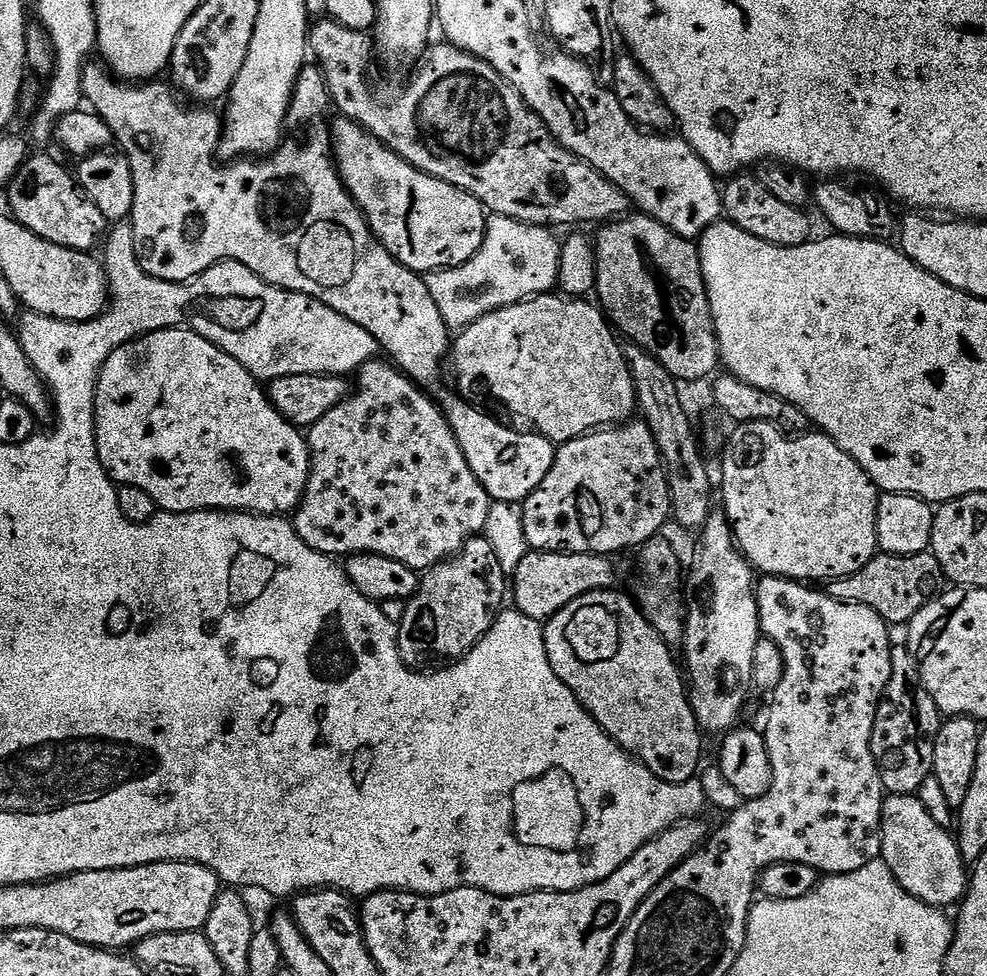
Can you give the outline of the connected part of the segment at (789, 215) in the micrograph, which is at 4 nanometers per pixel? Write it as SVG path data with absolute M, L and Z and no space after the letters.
M737 174L723 185L722 212L732 223L746 230L746 234L754 234L754 238L762 238L762 242L770 242L774 246L802 246L814 236L812 224L808 221L809 213L774 198L774 194L770 194L770 190L766 190L766 186L762 186L752 174Z

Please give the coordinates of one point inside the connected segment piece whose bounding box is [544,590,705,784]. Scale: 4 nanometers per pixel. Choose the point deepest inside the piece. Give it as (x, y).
(622, 671)

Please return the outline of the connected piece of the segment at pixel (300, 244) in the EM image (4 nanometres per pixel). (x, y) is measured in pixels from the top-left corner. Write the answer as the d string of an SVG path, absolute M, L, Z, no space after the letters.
M100 62L85 64L84 72L81 74L81 90L87 107L96 115L102 117L106 126L110 126L113 141L118 145L122 155L130 162L130 170L134 178L134 206L132 207L130 223L134 234L134 250L142 270L146 270L146 274L150 274L159 280L169 280L182 284L185 280L192 280L195 276L202 275L212 264L220 264L224 260L236 260L254 274L258 274L258 278L262 278L270 286L281 288L287 292L306 294L310 298L330 306L330 310L338 310L338 314L350 318L350 322L358 322L358 326L362 326L362 330L366 330L379 342L383 355L395 364L413 384L429 386L428 384L438 383L440 380L440 363L446 360L450 352L448 324L444 321L443 314L440 313L441 305L430 294L427 279L419 272L412 272L409 268L402 267L383 248L380 241L373 237L372 229L368 226L368 220L364 217L364 211L354 202L354 198L348 193L346 186L336 173L336 162L332 159L330 120L329 117L324 117L328 108L330 112L328 84L324 81L324 73L320 71L319 67L308 66L301 72L296 83L296 89L292 94L292 105L288 107L286 121L288 133L274 151L263 158L240 158L235 162L224 162L228 164L216 164L216 152L218 156L218 149L222 144L221 117L217 113L215 116L212 113L213 109L208 106L188 106L192 108L184 109L185 101L177 95L171 83L156 83L160 82L136 82L133 84L125 82L113 76L107 67Z

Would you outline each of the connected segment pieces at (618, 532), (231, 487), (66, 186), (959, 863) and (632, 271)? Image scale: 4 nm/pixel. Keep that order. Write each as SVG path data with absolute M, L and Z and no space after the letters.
M640 418L625 422L619 426L593 430L587 436L580 436L577 440L571 440L559 445L554 458L554 466L550 466L550 474L546 474L546 478L542 478L540 485L528 495L527 500L523 501L522 505L524 509L525 536L529 549L538 552L573 552L574 554L592 552L595 556L608 556L613 554L612 552L622 551L623 548L639 549L647 540L661 535L665 531L664 523L669 523L672 515L672 499L668 489L668 476L664 472L664 459L660 456L660 451L650 434L648 425Z
M163 328L124 344L104 364L96 383L96 445L98 458L108 471L109 477L117 485L138 486L154 498L157 509L166 512L255 512L258 516L284 516L295 513L308 485L310 457L305 433L296 428L273 406L261 381L248 371L230 354L226 354L217 344L210 343L191 328Z
M29 155L18 170L18 174L14 174L12 181L6 185L6 192L8 192L8 204L12 207L10 209L12 219L26 226L26 230L38 234L38 238L46 242L66 246L75 252L88 252L96 243L97 247L105 239L106 221L102 210L98 210L98 206L94 206L94 202L90 202L84 195L75 175L69 169L67 172L52 156Z
M889 795L885 799L880 819L880 856L890 866L890 874L898 878L902 890L935 908L944 910L947 904L959 905L967 893L970 868L958 850L955 835L926 814L919 795Z
M635 215L605 223L601 227L604 229L598 234L595 233L595 295L600 296L599 307L621 333L624 331L629 336L627 339L631 343L658 358L658 362L662 362L662 366L666 366L666 370L670 370L670 374L675 376L677 381L707 381L717 371L716 364L718 368L721 359L720 343L716 341L716 323L712 321L708 301L708 287L700 265L699 247L691 240L683 240L651 216Z

